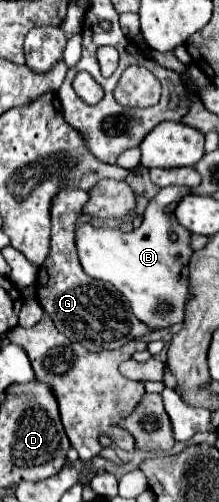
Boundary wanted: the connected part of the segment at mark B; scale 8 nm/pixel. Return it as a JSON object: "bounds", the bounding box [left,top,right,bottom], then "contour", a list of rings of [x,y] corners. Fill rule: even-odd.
{"bounds":[76,186,194,330],"contour":[[[180,186],[160,188],[160,192],[146,206],[142,226],[128,234],[122,234],[122,230],[114,228],[94,228],[92,224],[82,224],[76,232],[76,250],[84,272],[118,288],[132,304],[136,318],[150,330],[164,330],[182,322],[186,302],[192,296],[188,264],[194,250],[190,246],[190,234],[184,234],[184,228],[177,222],[173,212],[166,212],[168,204],[180,200],[186,194],[188,188]],[[172,232],[178,234],[178,242],[170,242],[168,236]],[[158,302],[170,302],[172,312],[156,314]]]}

